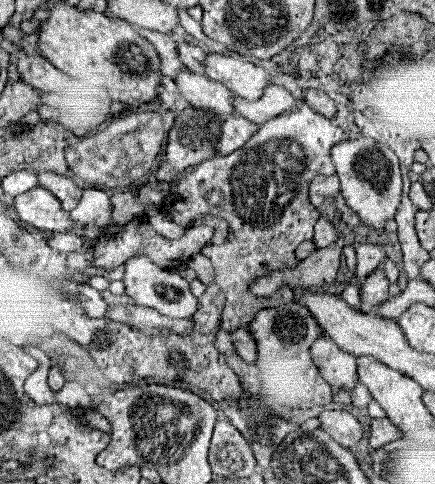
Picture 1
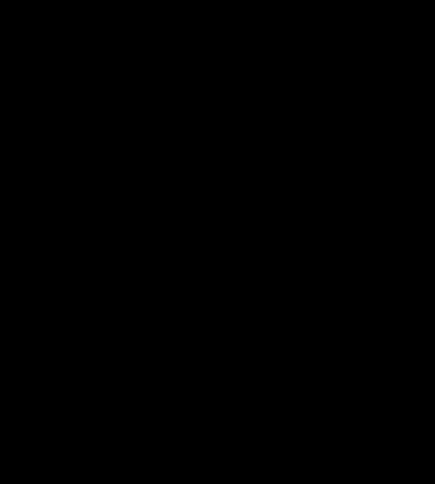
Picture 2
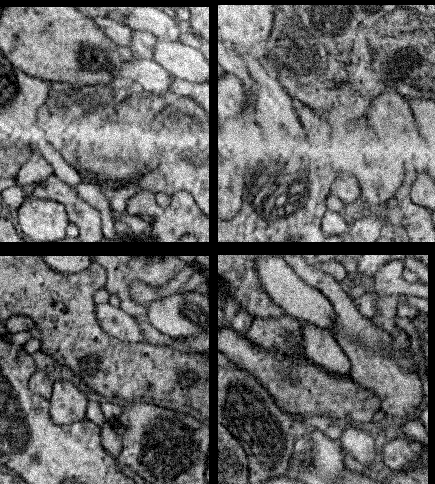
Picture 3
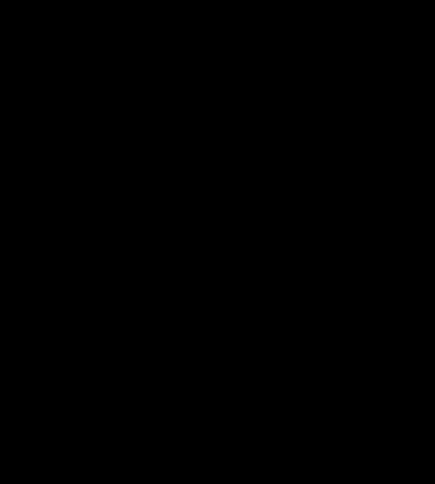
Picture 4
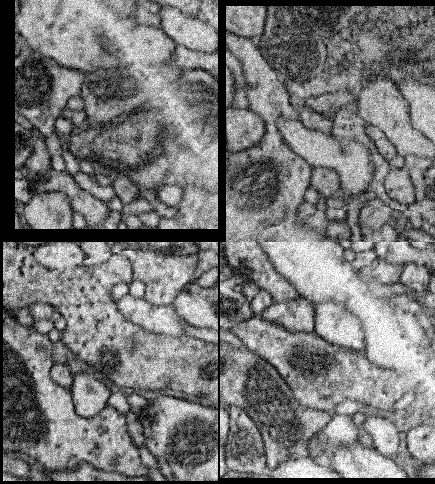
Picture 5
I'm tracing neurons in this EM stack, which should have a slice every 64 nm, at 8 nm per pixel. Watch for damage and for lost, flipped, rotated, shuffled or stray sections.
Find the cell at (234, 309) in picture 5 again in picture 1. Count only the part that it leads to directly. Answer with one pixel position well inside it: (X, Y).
(146, 284)

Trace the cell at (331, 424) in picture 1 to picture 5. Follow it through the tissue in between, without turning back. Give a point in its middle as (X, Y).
(386, 436)

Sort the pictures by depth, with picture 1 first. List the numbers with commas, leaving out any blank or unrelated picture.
1, 3, 5

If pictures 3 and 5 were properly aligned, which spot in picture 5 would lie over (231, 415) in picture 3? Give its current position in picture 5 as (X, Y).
(251, 402)

